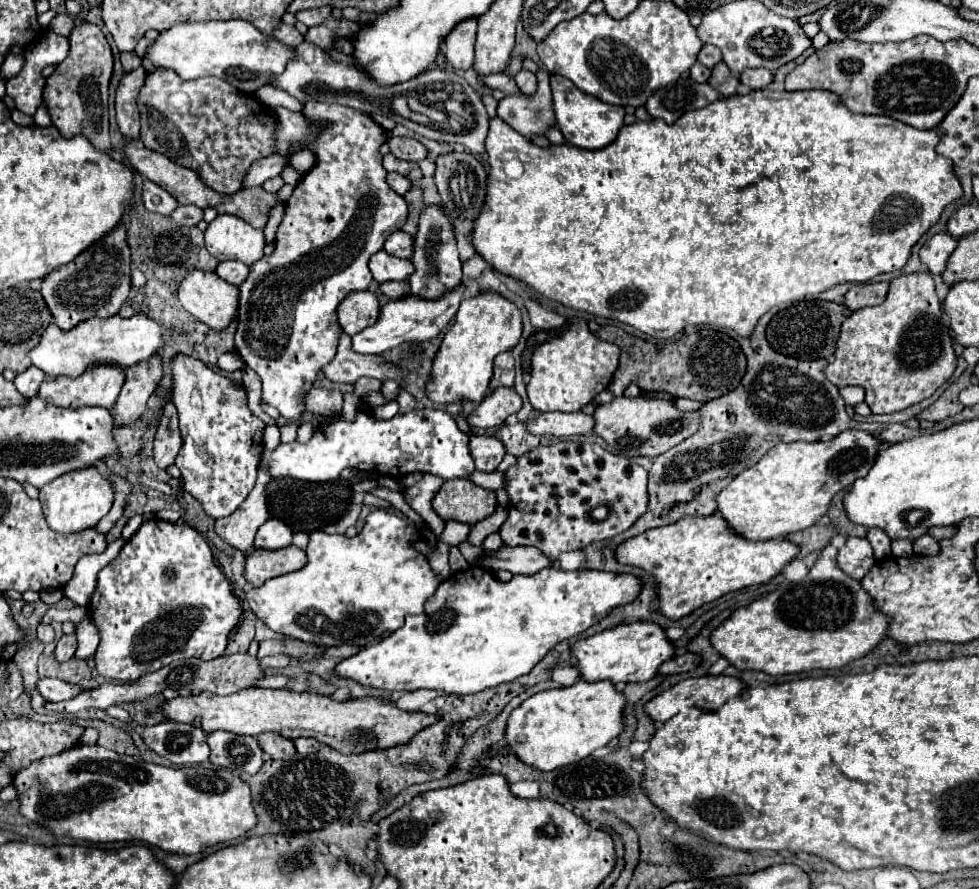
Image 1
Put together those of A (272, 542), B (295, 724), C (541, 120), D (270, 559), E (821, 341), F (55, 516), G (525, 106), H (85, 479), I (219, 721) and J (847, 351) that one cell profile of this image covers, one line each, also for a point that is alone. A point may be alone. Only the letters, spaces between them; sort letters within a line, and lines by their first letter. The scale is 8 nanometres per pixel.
A
B I
C G
D
E
F H
J

